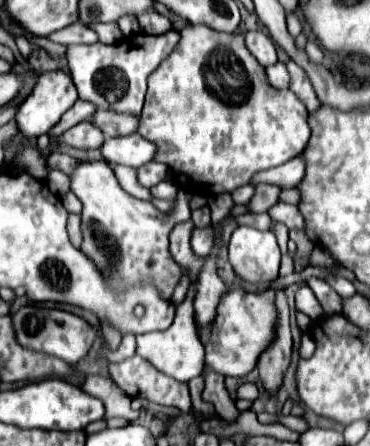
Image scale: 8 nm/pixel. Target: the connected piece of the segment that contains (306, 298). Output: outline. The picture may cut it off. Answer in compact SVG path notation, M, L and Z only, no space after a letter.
M303 284L299 288L299 292L295 294L295 302L297 302L297 310L303 312L303 314L307 314L307 316L311 316L313 320L323 318L323 314L325 314L323 308L321 308L321 304L319 304L319 300L313 294L313 290L307 284Z

